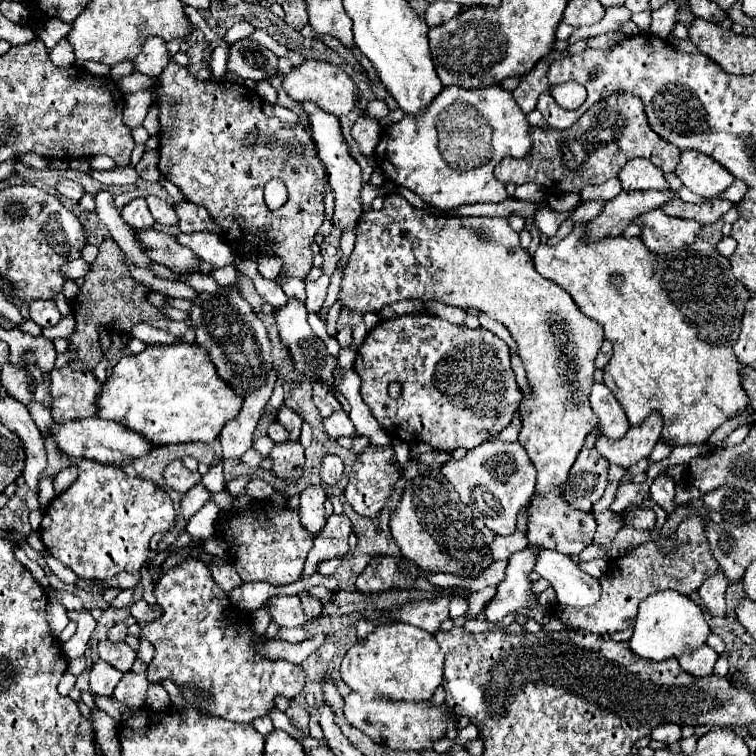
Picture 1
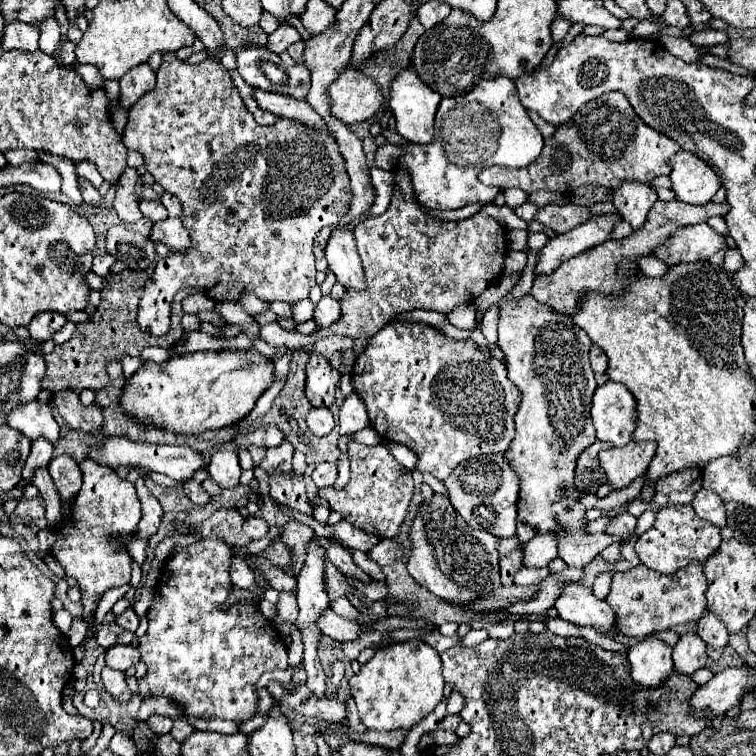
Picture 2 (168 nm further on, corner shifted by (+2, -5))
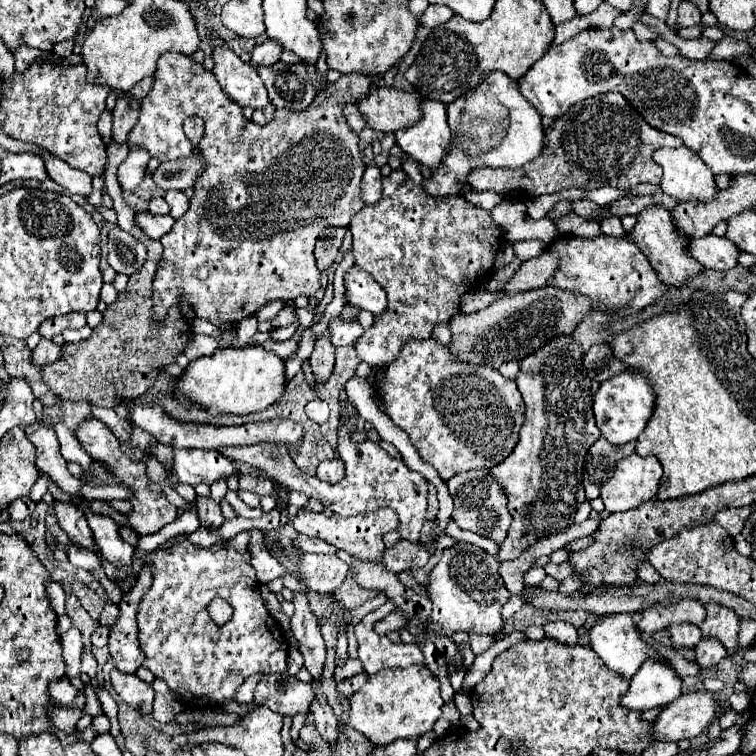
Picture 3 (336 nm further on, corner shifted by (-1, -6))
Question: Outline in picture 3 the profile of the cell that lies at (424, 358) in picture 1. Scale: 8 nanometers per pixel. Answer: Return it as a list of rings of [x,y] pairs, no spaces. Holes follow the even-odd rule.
[[[435,339],[411,341],[411,345],[403,345],[399,361],[383,369],[383,385],[377,387],[377,397],[385,401],[391,421],[407,431],[423,461],[431,463],[443,481],[463,471],[491,469],[501,463],[517,445],[519,429],[525,421],[525,403],[513,381],[505,379],[495,369],[487,369],[485,365],[455,361],[451,351]]]

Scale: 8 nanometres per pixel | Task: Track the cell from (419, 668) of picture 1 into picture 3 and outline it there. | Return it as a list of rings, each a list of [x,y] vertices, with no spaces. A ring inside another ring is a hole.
[[[411,665],[369,675],[369,683],[353,693],[349,705],[349,725],[363,733],[375,747],[385,747],[391,741],[417,739],[431,731],[441,717],[443,699],[437,677],[433,677],[425,665]]]

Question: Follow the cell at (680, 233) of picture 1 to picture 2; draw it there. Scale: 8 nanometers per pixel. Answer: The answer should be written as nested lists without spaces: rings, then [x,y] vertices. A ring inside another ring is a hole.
[[[708,224],[684,226],[672,232],[664,244],[654,248],[654,256],[668,266],[680,262],[696,262],[708,260],[714,252],[724,246],[724,236],[712,230]]]

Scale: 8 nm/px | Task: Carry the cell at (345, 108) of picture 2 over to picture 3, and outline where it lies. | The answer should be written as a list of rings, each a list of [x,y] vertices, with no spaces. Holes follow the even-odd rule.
[[[375,87],[369,97],[357,103],[371,129],[399,131],[415,125],[421,119],[421,101],[417,93],[405,93],[395,87]]]

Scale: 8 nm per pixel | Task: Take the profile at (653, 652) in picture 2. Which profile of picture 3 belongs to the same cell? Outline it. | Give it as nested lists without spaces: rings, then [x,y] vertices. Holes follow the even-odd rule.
[[[641,665],[639,673],[631,679],[629,691],[623,695],[621,705],[631,711],[647,711],[671,703],[681,695],[681,681],[667,665]]]

